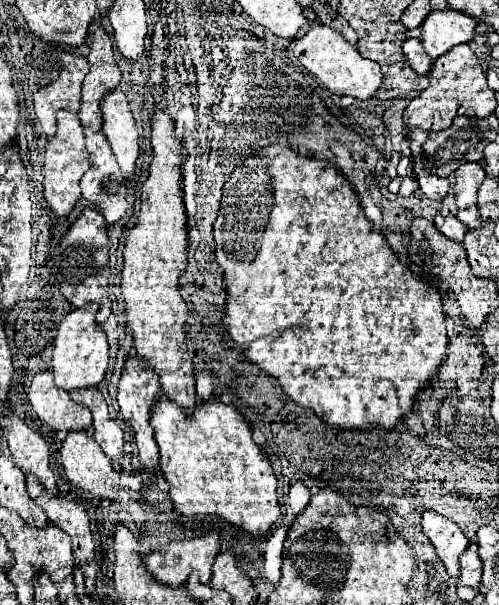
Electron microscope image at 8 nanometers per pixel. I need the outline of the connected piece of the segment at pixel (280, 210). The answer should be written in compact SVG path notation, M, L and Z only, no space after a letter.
M265 145L261 147L259 155L255 155L253 173L257 173L257 193L273 193L273 199L267 203L271 205L269 209L273 211L273 219L271 223L269 219L265 219L265 231L261 231L261 243L257 243L257 251L253 251L253 259L233 259L233 255L225 255L225 251L221 251L221 247L217 245L203 245L201 249L195 249L195 257L199 257L199 265L203 269L209 269L217 277L219 283L227 285L225 289L227 289L229 303L227 303L227 313L223 317L223 323L227 325L229 335L241 349L245 349L247 357L255 365L259 365L263 371L279 379L283 391L295 403L309 407L325 423L331 423L343 429L365 429L369 425L393 429L397 421L413 409L415 395L429 381L433 367L443 361L443 355L447 349L447 335L445 335L445 313L443 313L439 291L433 285L417 279L409 267L399 263L397 255L391 251L383 233L365 217L365 211L357 193L353 191L349 181L341 175L341 171L337 171L335 167L315 157L303 157L287 145Z

